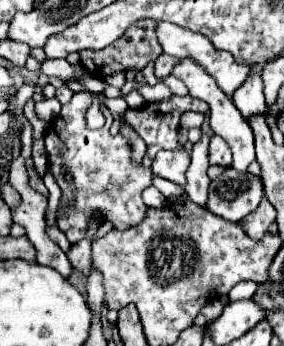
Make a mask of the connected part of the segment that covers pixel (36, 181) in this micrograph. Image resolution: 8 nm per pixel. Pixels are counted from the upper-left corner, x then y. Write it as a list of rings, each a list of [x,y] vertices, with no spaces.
[[[29,159],[29,163],[27,163],[27,169],[29,169],[29,175],[31,175],[31,187],[37,189],[37,191],[41,191],[43,195],[49,195],[47,187],[43,185],[43,179],[35,173],[35,167],[33,167],[33,161],[31,161],[31,159]]]

